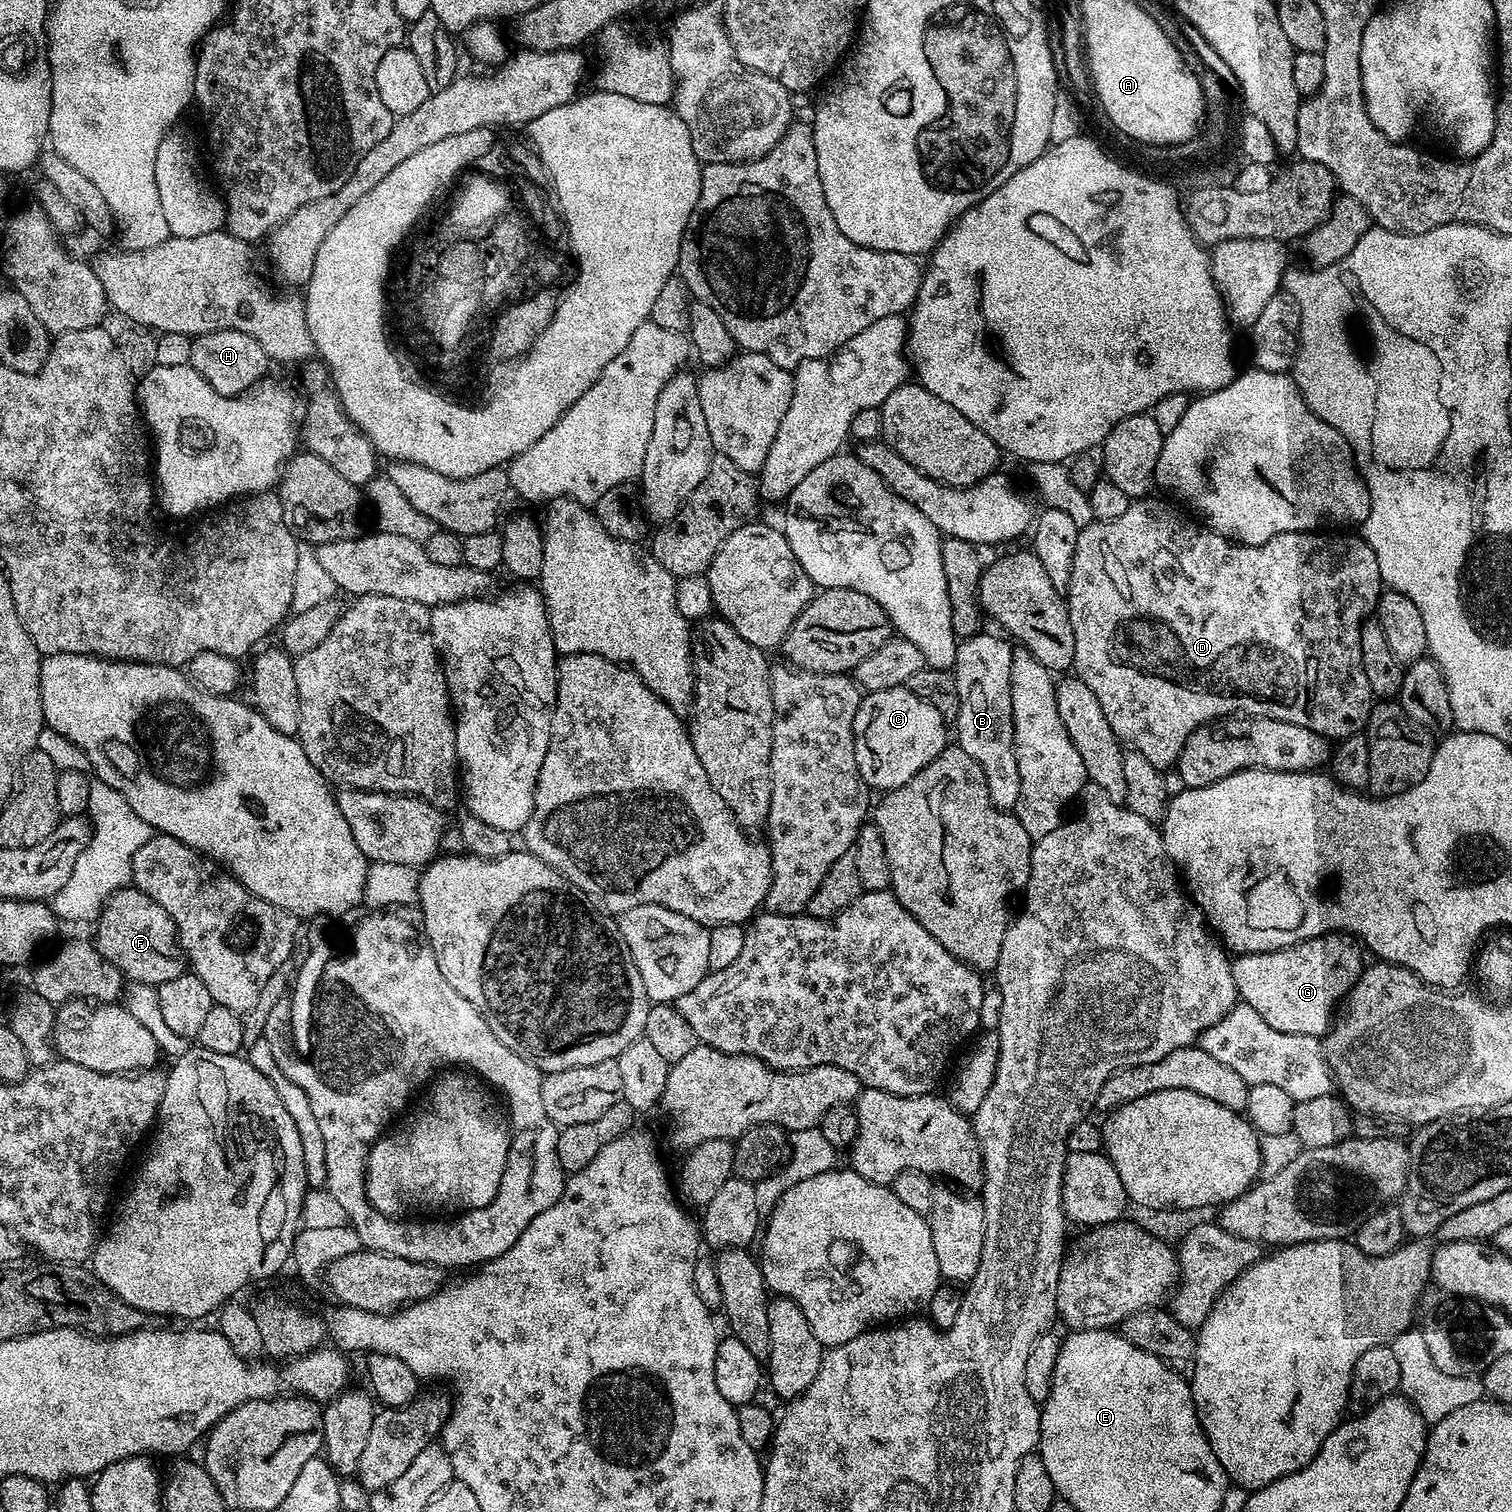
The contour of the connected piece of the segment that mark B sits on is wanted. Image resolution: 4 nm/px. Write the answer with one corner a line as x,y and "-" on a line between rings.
981,634
959,641
954,665
954,675
958,682
958,714
954,721
954,740
962,750
966,750
966,754
970,754
970,758
974,758
974,762
978,762
978,766
982,766
982,774
986,778
986,790
990,790
990,802
994,802
994,806
998,806
1002,812
1012,812
1020,801
1022,778
1018,778
1018,758
1014,750
1014,726
1010,706
1010,666
1013,645
1007,639
1004,640

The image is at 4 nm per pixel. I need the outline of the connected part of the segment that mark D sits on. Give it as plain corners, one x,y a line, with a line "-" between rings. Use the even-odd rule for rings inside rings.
1133,499
1126,514
1121,514
1117,520
1096,520
1080,529
1066,593
1070,626
1074,630
1075,675
1086,682
1090,690
1094,690
1102,706
1102,714
1106,714
1106,722
1110,722
1110,730
1114,730
1117,740
1131,751
1145,756
1155,768
1168,770
1180,759
1182,746
1186,746
1186,738
1190,738
1194,730
1203,724
1237,714
1294,722
1294,726
1314,730
1332,742
1363,733
1368,727
1374,697
1370,681
1366,679
1366,670
1362,670
1362,626
1375,613
1382,591
1378,558
1374,558
1374,550
1370,550
1363,535
1340,536
1344,534
1329,534
1324,530
1283,532
1265,544
1242,545
1227,540
1211,528
1205,528
1203,523
1197,522
1179,507
1171,508
1160,500
1152,499

